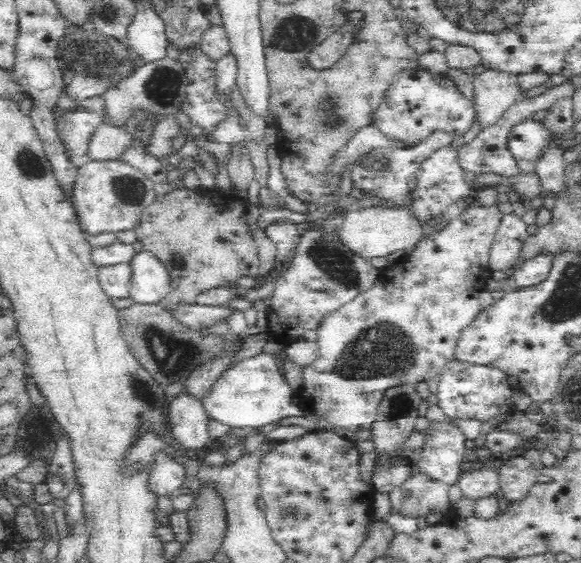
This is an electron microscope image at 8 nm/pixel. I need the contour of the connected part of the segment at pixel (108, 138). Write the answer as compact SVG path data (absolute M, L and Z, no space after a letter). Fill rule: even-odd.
M105 126L97 127L87 144L84 160L108 161L117 160L123 154L125 146L131 144L133 137L124 127Z

